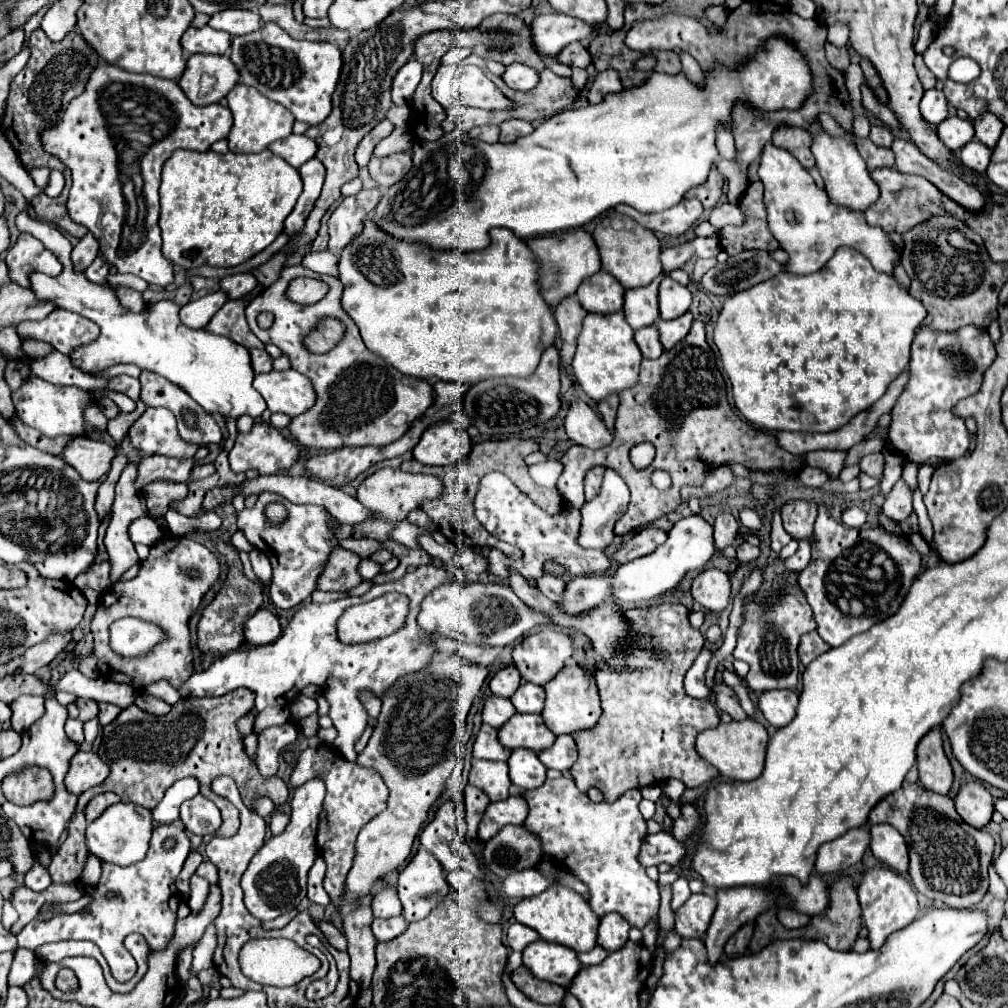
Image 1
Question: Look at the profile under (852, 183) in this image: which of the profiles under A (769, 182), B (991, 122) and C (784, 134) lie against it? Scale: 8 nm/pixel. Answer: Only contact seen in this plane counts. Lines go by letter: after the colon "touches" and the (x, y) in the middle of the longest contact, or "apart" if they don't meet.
A: touches (839, 204)
B: apart
C: touches (811, 151)

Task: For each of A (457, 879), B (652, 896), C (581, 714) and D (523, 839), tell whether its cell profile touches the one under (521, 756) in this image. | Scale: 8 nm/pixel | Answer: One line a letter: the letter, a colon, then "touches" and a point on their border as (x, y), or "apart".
A: apart
B: touches (534, 787)
C: apart
D: apart

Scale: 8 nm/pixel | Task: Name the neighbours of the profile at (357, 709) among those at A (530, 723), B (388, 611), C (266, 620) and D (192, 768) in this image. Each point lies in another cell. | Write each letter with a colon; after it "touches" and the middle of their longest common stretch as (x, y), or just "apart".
A: apart
B: touches (367, 602)
C: touches (272, 641)
D: touches (225, 694)

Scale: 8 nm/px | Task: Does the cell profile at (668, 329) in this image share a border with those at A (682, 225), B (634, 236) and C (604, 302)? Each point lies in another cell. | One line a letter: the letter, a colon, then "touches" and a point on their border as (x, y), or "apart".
A: apart
B: apart
C: apart

